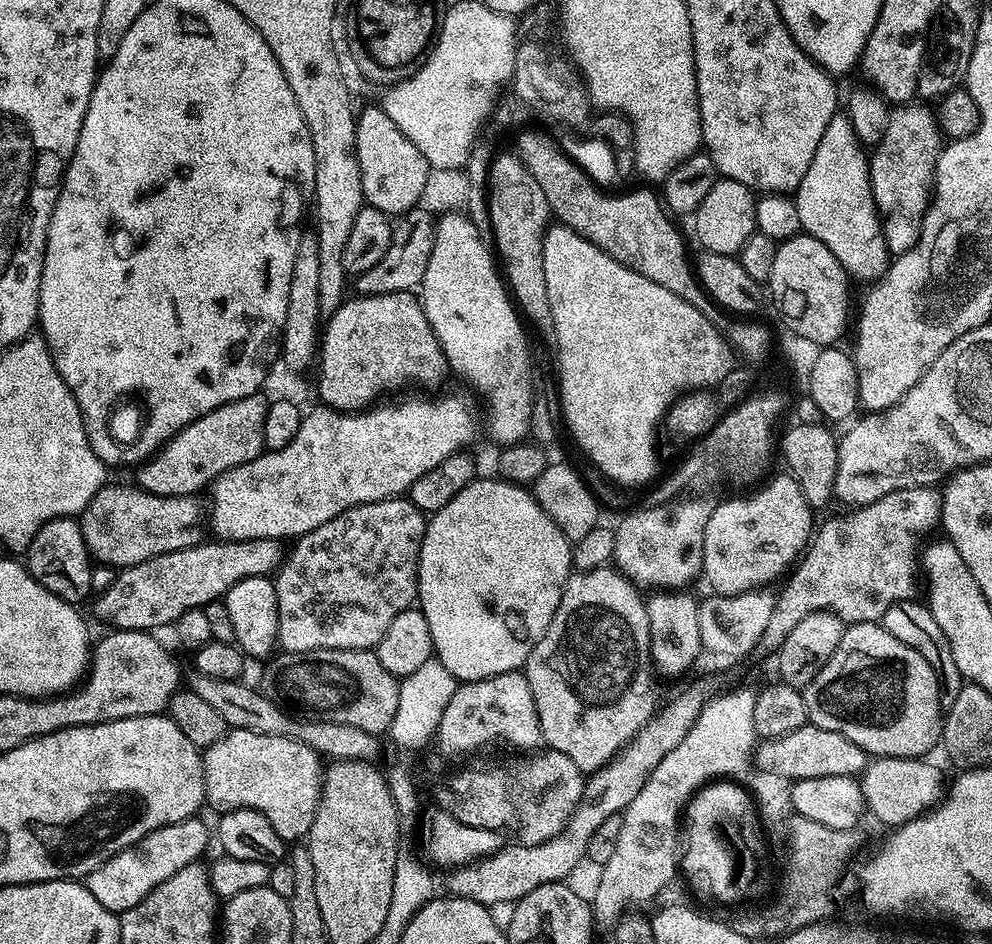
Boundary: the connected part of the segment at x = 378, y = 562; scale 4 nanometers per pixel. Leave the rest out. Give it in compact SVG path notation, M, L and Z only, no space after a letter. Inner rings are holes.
M393 498L391 500L379 500L369 504L359 504L334 518L330 522L322 522L314 530L310 530L304 536L295 541L296 544L287 553L286 559L274 573L276 585L276 597L278 598L278 634L276 635L279 647L286 652L309 652L310 650L326 650L327 648L367 648L375 649L379 644L382 634L386 634L390 622L398 618L406 609L413 607L417 599L416 575L420 565L420 551L424 541L424 529L426 527L425 513L418 510L411 500L407 498Z

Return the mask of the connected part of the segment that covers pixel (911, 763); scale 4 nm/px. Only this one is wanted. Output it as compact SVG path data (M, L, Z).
M881 756L879 758L873 759L871 763L869 763L868 767L864 769L862 775L859 777L860 789L864 795L865 809L867 809L869 813L873 812L873 814L876 815L882 823L892 824L888 826L899 826L905 824L906 822L910 822L915 816L924 815L924 813L927 812L929 808L936 807L936 805L939 804L942 799L942 788L940 792L940 772L935 768L934 765L927 764L928 762L929 761L924 758L909 758L906 756Z

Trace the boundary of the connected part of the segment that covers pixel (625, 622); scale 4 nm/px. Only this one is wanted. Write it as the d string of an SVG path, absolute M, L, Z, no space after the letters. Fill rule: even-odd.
M605 566L588 571L573 571L569 576L566 586L562 590L562 598L558 602L558 610L546 630L546 634L528 656L528 661L522 669L525 678L530 682L530 694L534 694L534 706L538 710L538 722L540 723L540 735L543 743L549 749L561 751L566 754L578 766L584 774L595 774L605 765L611 764L625 744L636 739L641 727L652 719L653 709L632 708L632 699L635 696L644 696L651 690L652 684L648 680L632 680L636 676L636 663L640 660L640 652L647 653L650 648L650 622L648 621L648 606L645 597L640 597L641 589L637 587L627 576L615 566Z

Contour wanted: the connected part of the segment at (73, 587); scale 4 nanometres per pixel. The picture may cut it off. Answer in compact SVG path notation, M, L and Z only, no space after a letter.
M63 516L46 522L30 542L26 553L26 567L39 584L50 590L50 594L62 598L67 604L80 606L84 599L87 601L93 595L94 561L82 538L79 519Z

